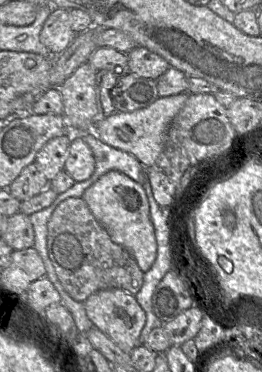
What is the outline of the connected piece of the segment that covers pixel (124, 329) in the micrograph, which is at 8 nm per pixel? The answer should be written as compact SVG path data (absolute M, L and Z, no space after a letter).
M107 288L94 292L83 302L93 325L107 335L121 350L131 353L140 344L140 334L146 322L146 314L135 295L119 288Z

